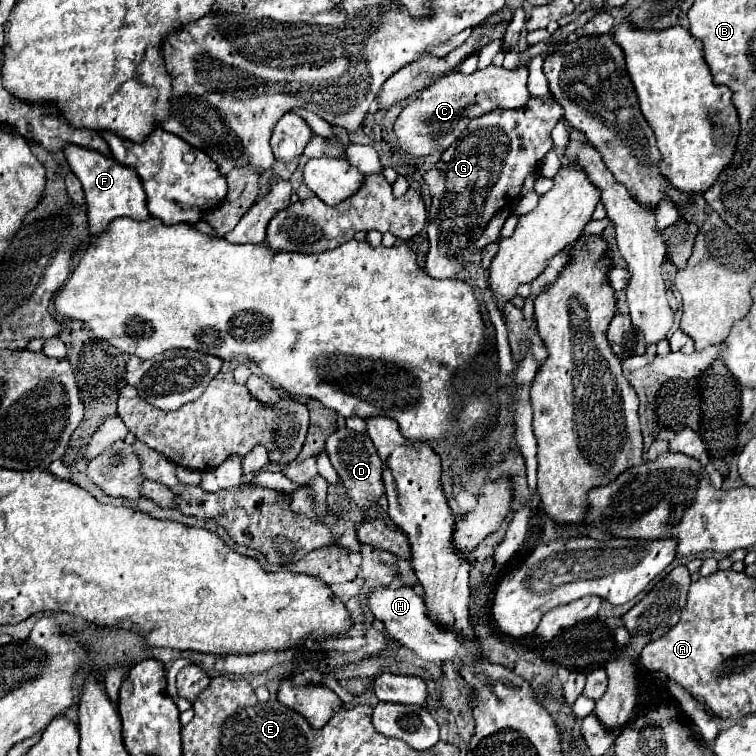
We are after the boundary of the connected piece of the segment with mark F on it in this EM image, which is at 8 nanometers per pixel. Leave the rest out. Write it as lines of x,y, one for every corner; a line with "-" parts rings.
66,146
64,154
66,154
66,160
68,160
72,172
78,176
78,180
84,186
90,236
98,236
98,234
106,232
110,222
120,216
128,216
132,220
148,220
150,218
142,182
138,180
138,174
132,168
118,164
114,158
106,158
94,150
84,150
78,146

